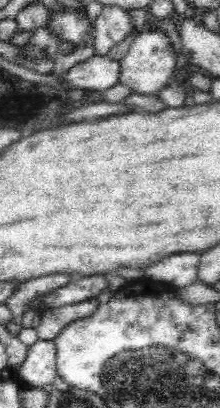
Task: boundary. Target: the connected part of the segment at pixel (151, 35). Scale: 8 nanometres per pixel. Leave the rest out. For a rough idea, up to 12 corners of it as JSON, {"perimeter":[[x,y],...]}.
{"perimeter":[[138,32],[120,63],[132,94],[158,95],[174,78],[166,34]]}

